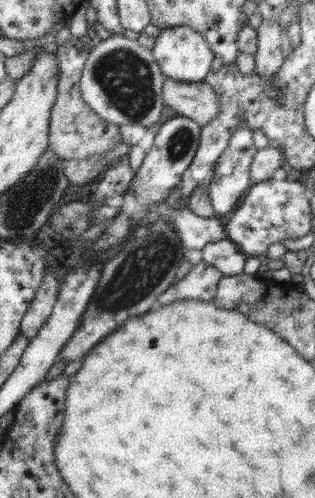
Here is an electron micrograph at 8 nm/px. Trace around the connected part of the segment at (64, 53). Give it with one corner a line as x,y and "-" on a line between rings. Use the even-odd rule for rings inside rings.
70,35
70,38
58,47
56,57
60,65
60,78
58,79
58,98
52,106
49,124
48,146
56,156
64,159
82,160
94,155
105,155
106,151
113,149
123,139
118,125
102,120
82,100
80,93
80,79
86,60
90,54
87,39
79,39

